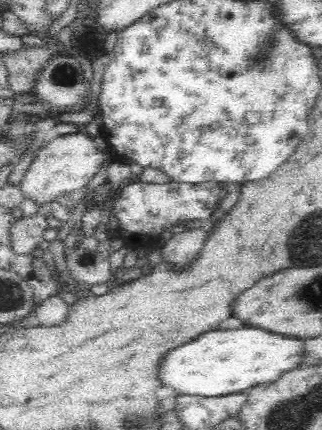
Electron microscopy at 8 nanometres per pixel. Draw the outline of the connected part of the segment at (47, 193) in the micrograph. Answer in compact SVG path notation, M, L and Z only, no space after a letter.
M83 130L47 140L33 156L31 166L20 181L20 190L22 190L25 199L32 200L38 207L50 204L58 196L75 196L88 186L100 171L104 156L106 154L97 148L93 138Z

